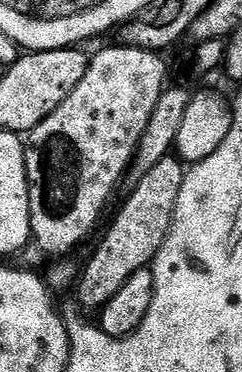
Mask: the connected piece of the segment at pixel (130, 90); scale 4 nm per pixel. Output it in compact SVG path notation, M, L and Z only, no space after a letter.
M121 43L115 44L115 49L102 49L98 54L90 57L90 69L84 75L84 79L80 79L76 91L72 91L72 95L68 95L68 99L64 99L64 103L60 103L60 107L56 107L56 111L52 111L52 115L48 115L48 119L44 119L31 129L28 134L28 144L26 145L26 178L28 179L28 187L30 188L30 222L32 223L32 241L36 246L39 245L46 253L51 253L51 258L62 259L77 247L81 241L86 241L94 233L94 228L98 225L98 220L102 217L102 212L106 209L106 204L114 197L114 192L118 189L118 184L122 181L125 173L131 172L134 157L138 153L138 144L144 135L144 129L148 127L148 119L152 119L152 111L156 108L156 102L160 100L163 89L167 88L166 81L166 61L162 53L153 53L147 49L131 49L129 45Z

